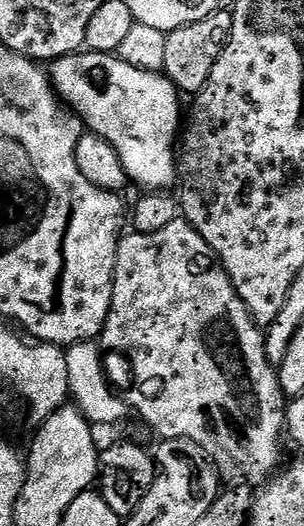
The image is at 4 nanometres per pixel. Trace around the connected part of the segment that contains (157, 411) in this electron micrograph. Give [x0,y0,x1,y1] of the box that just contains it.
[99,217,287,481]

